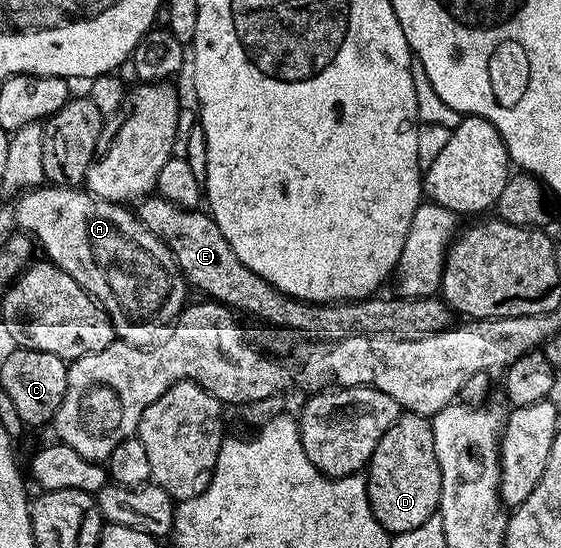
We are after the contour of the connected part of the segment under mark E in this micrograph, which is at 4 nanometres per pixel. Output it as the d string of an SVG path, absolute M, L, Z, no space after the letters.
M146 196L140 199L135 213L137 219L175 256L181 274L192 289L194 286L195 289L205 293L202 295L206 299L219 302L234 312L242 310L243 313L250 314L251 317L258 318L261 322L270 322L273 326L286 326L287 329L294 330L297 334L307 334L303 336L308 336L313 340L350 338L353 334L391 336L395 340L419 340L440 330L450 329L451 311L449 305L440 297L402 298L392 296L393 298L381 298L382 296L374 296L361 298L357 302L305 302L301 298L293 298L290 294L284 294L282 290L275 288L267 280L263 280L263 276L251 272L251 268L247 268L247 264L243 264L243 260L239 260L239 256L235 256L231 244L227 244L223 232L219 232L219 228L208 213L202 212L200 209L184 210L183 207L171 204L166 198L160 196Z

